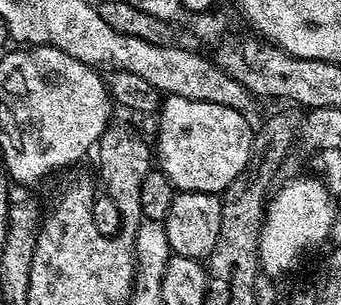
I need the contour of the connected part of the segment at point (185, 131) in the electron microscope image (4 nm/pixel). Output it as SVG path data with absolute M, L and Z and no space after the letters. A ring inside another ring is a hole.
M166 96L161 102L157 120L157 145L155 141L155 157L159 162L161 172L166 173L171 183L181 191L191 193L220 194L240 173L249 166L249 154L253 152L255 132L249 126L246 114L230 105L196 101L186 97Z

